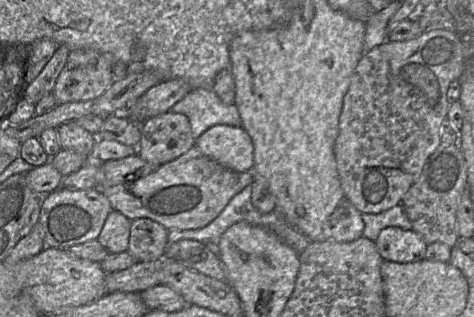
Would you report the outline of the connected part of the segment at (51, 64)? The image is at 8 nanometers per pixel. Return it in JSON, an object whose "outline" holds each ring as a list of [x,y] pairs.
{"outline":[[[60,45],[40,74],[25,87],[20,96],[20,101],[25,99],[36,105],[45,95],[52,93],[69,54],[69,48]]]}

